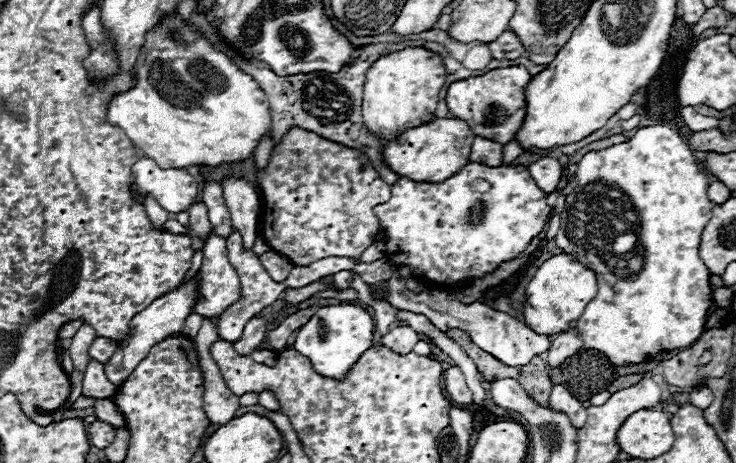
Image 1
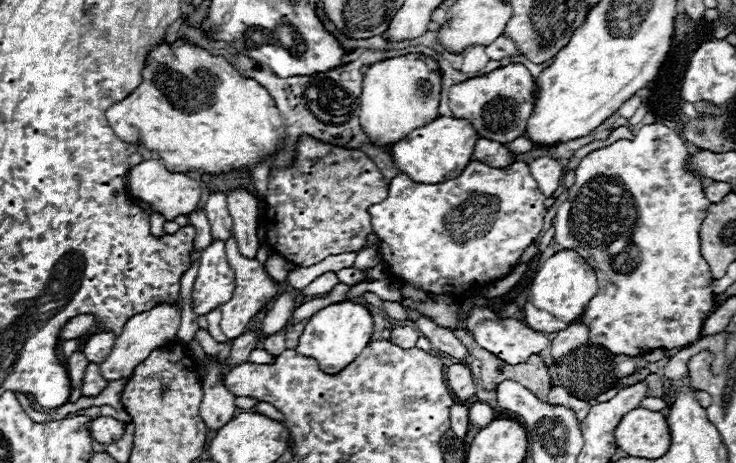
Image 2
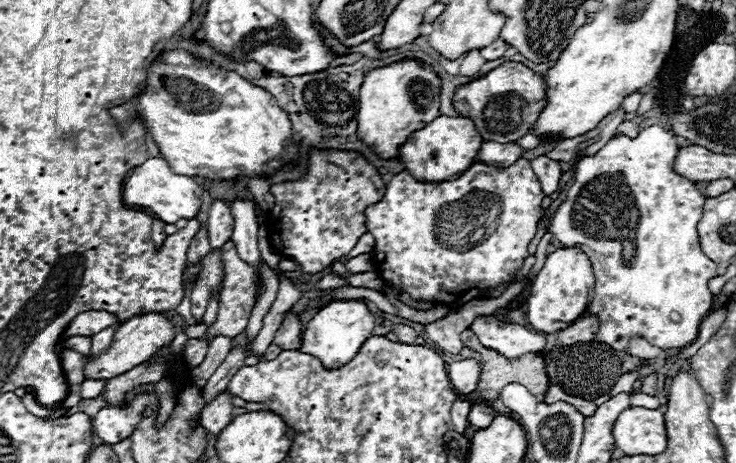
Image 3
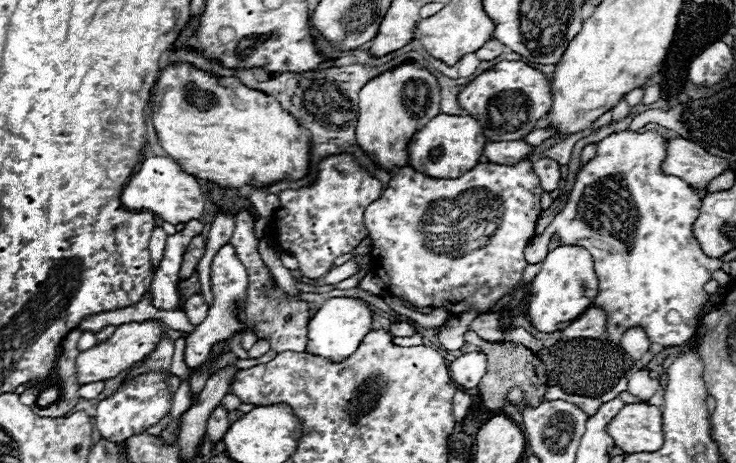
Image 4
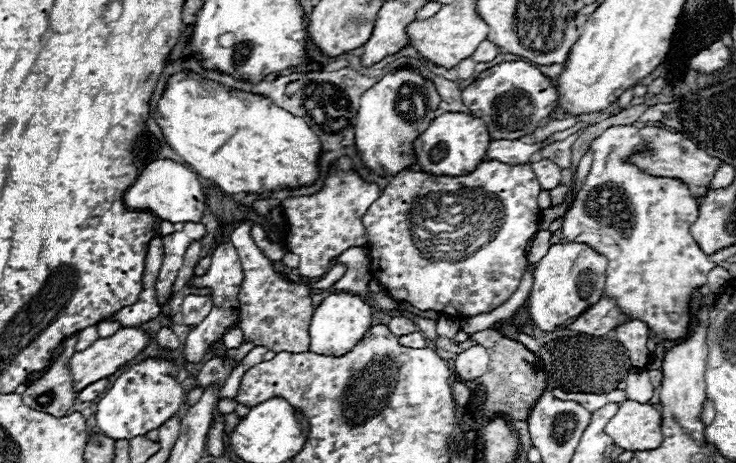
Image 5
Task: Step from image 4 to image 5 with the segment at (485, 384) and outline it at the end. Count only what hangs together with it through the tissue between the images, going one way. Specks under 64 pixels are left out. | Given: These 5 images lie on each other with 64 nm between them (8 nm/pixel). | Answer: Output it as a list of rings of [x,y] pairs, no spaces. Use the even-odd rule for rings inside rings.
[[[496,330],[476,332],[476,334],[470,334],[468,338],[474,340],[476,344],[484,346],[490,356],[488,370],[478,379],[478,383],[485,390],[483,412],[486,414],[486,418],[494,418],[494,416],[504,416],[508,420],[526,418],[528,410],[534,408],[534,404],[538,402],[538,398],[546,390],[546,378],[544,378],[540,358],[534,356],[528,348],[524,348],[520,342],[508,340]]]

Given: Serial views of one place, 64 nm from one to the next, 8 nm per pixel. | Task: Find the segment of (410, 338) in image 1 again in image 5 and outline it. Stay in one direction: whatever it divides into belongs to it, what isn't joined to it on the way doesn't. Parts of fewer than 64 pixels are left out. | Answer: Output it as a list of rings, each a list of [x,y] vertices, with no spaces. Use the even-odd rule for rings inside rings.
[[[392,318],[388,322],[388,328],[394,336],[406,336],[406,334],[412,334],[412,332],[418,330],[418,326],[408,318]]]

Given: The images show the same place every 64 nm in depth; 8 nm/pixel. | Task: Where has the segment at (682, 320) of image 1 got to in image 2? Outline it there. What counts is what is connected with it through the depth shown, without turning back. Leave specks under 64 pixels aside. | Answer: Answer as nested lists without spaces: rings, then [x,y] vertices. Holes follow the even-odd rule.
[[[648,124],[642,126],[636,134],[634,140],[618,140],[606,148],[594,150],[588,156],[584,156],[576,168],[576,182],[574,186],[568,188],[568,200],[564,200],[558,208],[558,214],[554,218],[554,228],[556,228],[556,236],[554,242],[558,242],[562,248],[566,250],[574,250],[576,254],[580,254],[592,268],[596,268],[596,278],[598,278],[598,292],[596,296],[588,302],[584,314],[580,316],[580,322],[588,326],[588,342],[606,348],[608,352],[616,354],[616,356],[640,356],[642,348],[646,350],[654,350],[654,348],[682,348],[682,346],[690,346],[700,338],[702,332],[702,324],[708,318],[708,312],[712,312],[714,308],[714,292],[710,288],[712,284],[712,272],[708,268],[708,262],[702,258],[700,254],[700,226],[706,220],[708,214],[708,206],[710,202],[704,196],[704,186],[702,186],[702,178],[694,176],[692,172],[686,170],[688,166],[688,158],[690,152],[686,148],[686,142],[680,138],[678,132],[674,132],[672,128],[664,126],[664,124]]]

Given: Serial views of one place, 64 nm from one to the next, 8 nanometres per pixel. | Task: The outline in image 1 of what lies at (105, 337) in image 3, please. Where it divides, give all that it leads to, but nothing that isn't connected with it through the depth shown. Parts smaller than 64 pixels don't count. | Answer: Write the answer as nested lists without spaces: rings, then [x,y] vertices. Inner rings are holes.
[[[100,336],[92,342],[92,346],[90,346],[90,350],[88,350],[90,358],[92,358],[92,360],[98,360],[98,362],[102,362],[102,364],[108,362],[114,352],[116,352],[116,344],[114,344],[110,338],[100,338]]]

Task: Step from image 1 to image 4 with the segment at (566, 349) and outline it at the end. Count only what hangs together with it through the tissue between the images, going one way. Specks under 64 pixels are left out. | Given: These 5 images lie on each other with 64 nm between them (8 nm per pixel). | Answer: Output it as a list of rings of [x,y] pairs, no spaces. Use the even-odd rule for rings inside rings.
[[[590,306],[582,316],[578,316],[568,328],[562,330],[562,340],[576,338],[600,338],[606,330],[606,314],[600,308]]]

